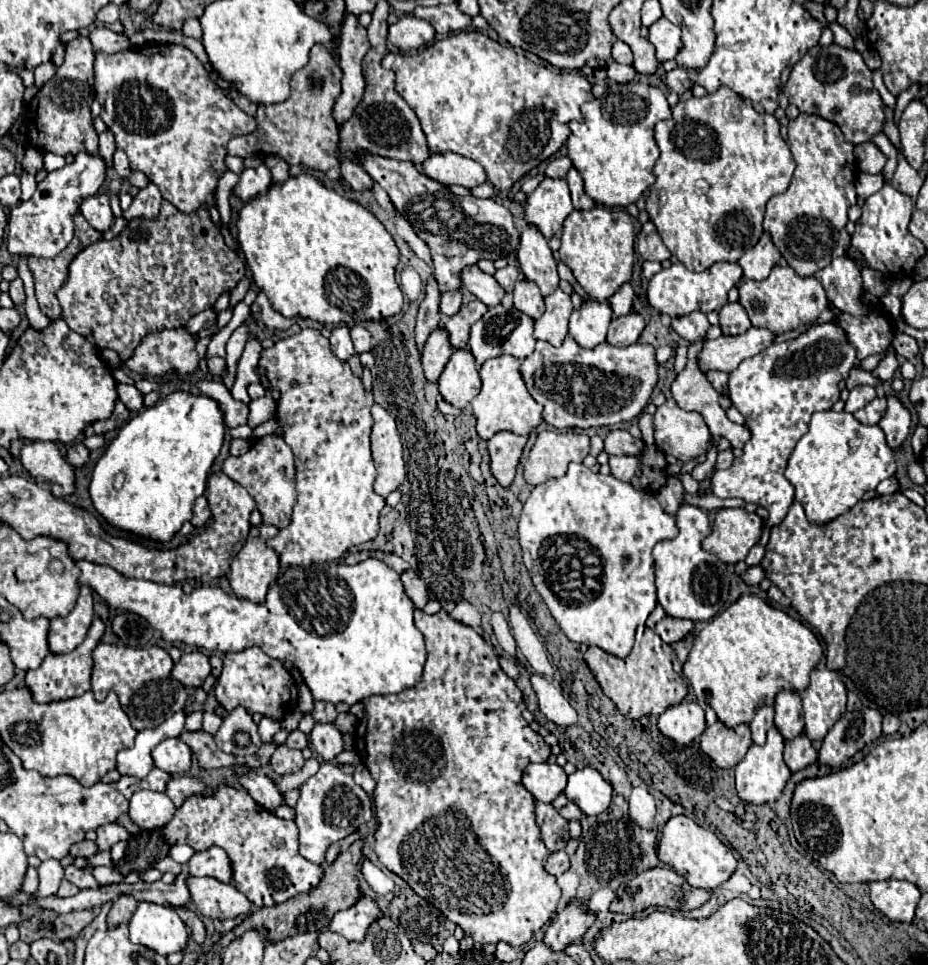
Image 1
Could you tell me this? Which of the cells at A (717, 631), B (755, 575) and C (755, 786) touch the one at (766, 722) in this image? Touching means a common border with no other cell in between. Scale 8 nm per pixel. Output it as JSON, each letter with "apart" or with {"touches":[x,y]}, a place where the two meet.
{"A":{"touches":[758,709]},"B":"apart","C":{"touches":[766,737]}}

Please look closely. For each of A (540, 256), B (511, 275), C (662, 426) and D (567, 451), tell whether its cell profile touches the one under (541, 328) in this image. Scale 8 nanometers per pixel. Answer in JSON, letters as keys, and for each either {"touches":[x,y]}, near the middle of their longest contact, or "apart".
{"A":{"touches":[552,293]},"B":"apart","C":"apart","D":"apart"}

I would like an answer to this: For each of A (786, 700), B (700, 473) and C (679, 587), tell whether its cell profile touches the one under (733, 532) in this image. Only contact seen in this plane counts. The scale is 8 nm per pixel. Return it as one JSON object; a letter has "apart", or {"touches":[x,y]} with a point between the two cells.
{"A":"apart","B":"apart","C":{"touches":[710,551]}}

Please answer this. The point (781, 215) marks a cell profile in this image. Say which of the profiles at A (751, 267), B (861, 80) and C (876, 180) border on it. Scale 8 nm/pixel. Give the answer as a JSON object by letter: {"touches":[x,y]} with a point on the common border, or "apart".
{"A":{"touches":[773,242]},"B":{"touches":[831,121]},"C":{"touches":[854,184]}}

